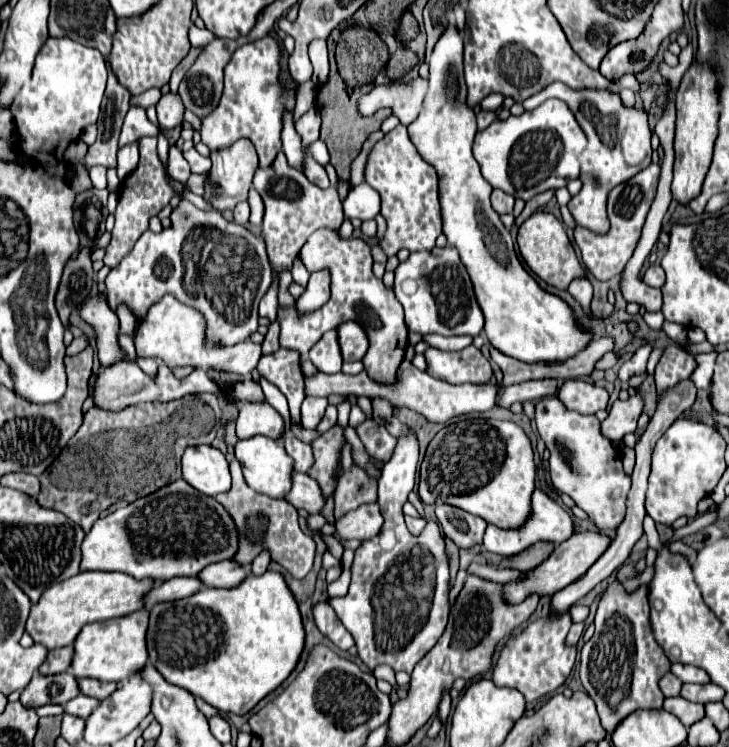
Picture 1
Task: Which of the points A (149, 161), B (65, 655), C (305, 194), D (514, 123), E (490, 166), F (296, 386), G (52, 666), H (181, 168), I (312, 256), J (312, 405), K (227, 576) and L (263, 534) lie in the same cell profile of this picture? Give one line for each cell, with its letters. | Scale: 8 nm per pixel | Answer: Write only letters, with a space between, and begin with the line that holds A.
A
B G
C
D E
F
H
I
J
K
L

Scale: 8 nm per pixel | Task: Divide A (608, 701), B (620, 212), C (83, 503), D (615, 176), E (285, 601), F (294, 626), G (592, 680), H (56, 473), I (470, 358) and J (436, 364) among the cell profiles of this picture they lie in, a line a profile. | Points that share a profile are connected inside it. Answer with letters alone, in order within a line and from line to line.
A G
B
C H
D
E F
I J

